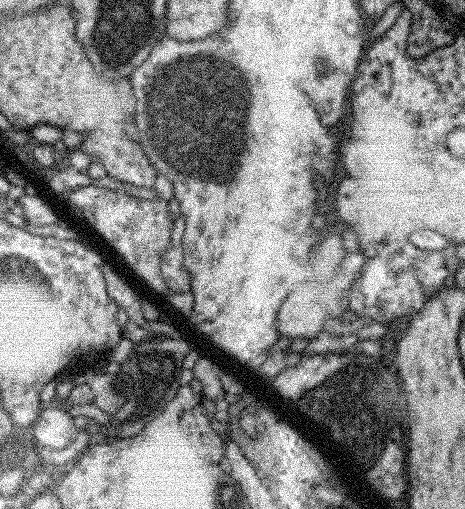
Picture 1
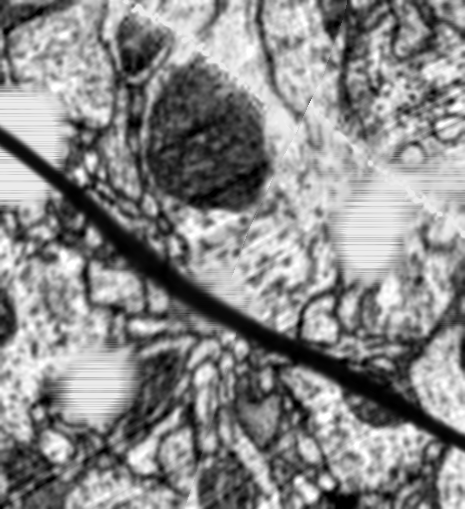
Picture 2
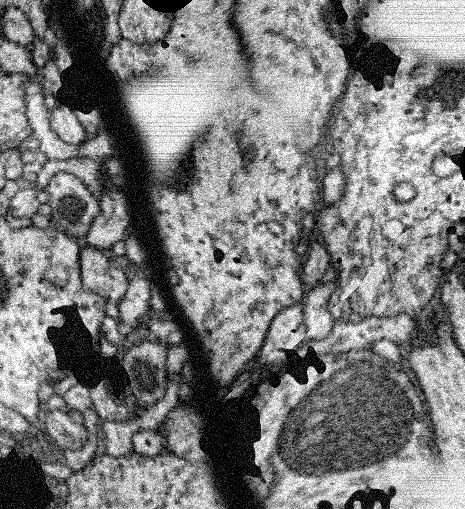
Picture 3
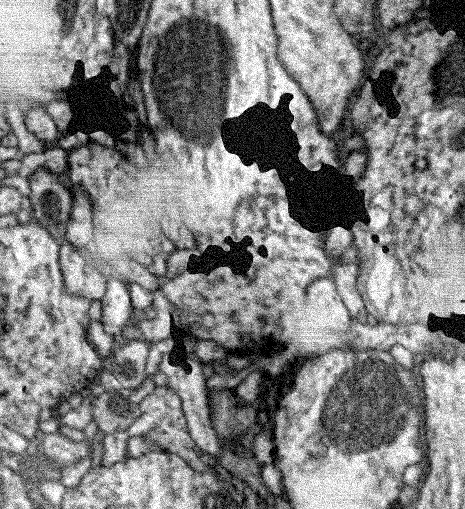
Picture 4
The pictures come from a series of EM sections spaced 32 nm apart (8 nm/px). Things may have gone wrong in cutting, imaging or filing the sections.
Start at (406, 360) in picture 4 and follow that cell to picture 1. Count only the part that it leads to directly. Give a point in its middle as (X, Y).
(372, 348)

